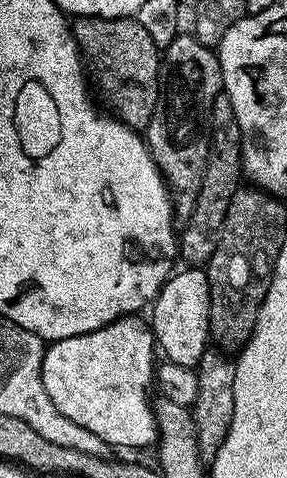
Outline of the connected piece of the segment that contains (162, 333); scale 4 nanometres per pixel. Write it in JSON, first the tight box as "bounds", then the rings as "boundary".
{"bounds":[151,267,210,367],"boundary":[[[186,267],[171,274],[154,299],[151,325],[154,339],[168,361],[196,367],[209,344],[210,284],[208,273],[200,267]]]}

